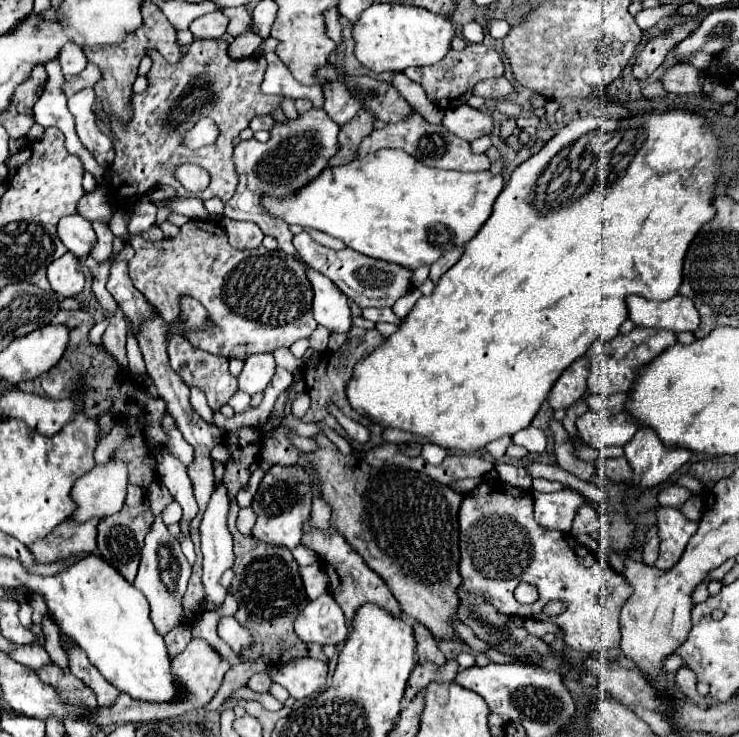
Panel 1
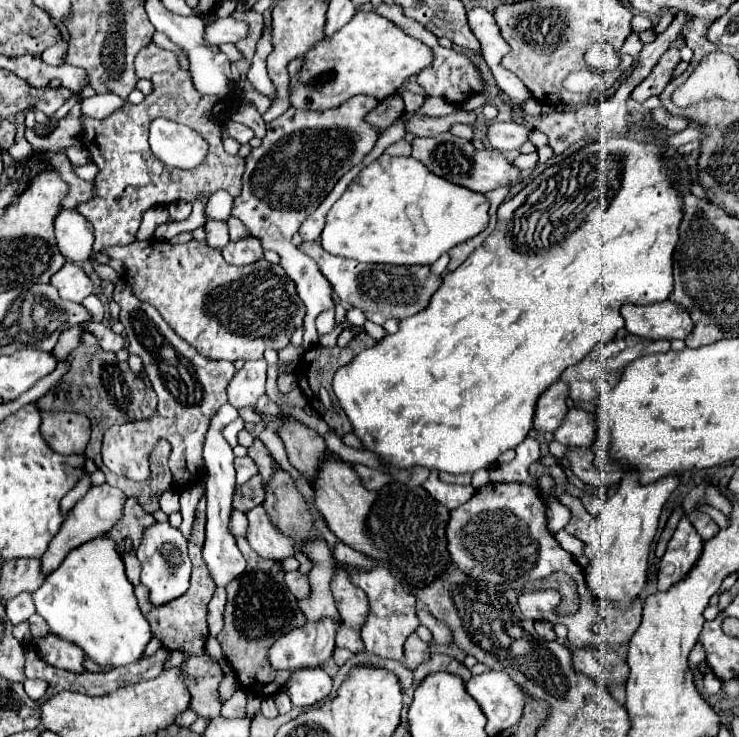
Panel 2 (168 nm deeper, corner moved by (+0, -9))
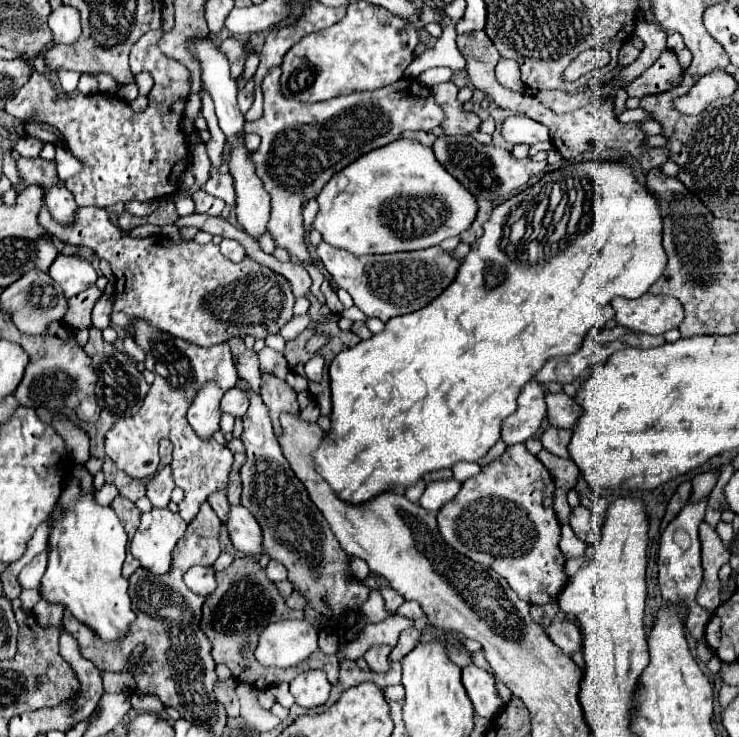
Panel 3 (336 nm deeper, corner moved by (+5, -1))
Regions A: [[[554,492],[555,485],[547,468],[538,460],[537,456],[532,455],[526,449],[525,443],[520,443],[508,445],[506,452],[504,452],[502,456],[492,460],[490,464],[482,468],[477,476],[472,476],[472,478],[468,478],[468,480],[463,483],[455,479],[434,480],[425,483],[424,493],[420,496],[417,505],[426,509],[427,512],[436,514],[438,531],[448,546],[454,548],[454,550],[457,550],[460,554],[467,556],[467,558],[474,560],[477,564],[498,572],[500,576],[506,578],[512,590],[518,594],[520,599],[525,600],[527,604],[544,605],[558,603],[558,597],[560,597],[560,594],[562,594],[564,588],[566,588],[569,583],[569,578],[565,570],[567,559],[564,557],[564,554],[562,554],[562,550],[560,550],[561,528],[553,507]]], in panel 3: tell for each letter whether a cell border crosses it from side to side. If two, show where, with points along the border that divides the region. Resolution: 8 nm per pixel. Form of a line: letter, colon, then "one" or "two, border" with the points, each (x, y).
A: two, border (462, 483), (455, 496), (447, 501), (436, 513)

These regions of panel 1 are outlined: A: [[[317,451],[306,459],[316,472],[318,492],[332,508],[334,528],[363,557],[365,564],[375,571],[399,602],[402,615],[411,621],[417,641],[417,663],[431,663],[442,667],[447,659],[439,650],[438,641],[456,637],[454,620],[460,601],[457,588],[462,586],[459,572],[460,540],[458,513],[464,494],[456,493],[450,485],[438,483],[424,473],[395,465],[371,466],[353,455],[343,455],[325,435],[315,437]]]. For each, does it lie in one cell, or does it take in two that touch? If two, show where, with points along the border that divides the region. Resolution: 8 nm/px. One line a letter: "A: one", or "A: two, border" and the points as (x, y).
A: two, border (411, 621), (415, 619), (422, 622), (438, 640)

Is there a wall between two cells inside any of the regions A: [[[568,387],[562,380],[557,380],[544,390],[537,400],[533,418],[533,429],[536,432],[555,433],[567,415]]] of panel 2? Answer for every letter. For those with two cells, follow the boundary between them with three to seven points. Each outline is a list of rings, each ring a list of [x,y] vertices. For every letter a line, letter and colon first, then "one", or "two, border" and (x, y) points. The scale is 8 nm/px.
A: one

